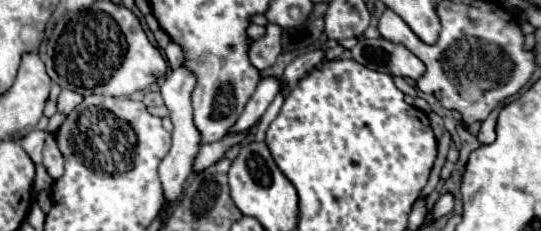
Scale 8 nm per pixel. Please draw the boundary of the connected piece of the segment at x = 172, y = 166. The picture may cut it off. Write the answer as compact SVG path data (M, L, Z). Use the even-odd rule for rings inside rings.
M179 66L177 70L169 72L161 80L159 86L161 86L161 94L165 100L165 106L171 112L171 122L173 122L173 132L171 132L173 142L171 142L171 150L167 152L167 156L159 164L159 178L161 178L161 184L165 188L167 204L173 204L183 190L183 182L193 172L193 160L197 158L197 152L201 148L201 134L197 132L197 126L193 124L193 108L191 108L191 92L195 88L195 76L187 68Z

